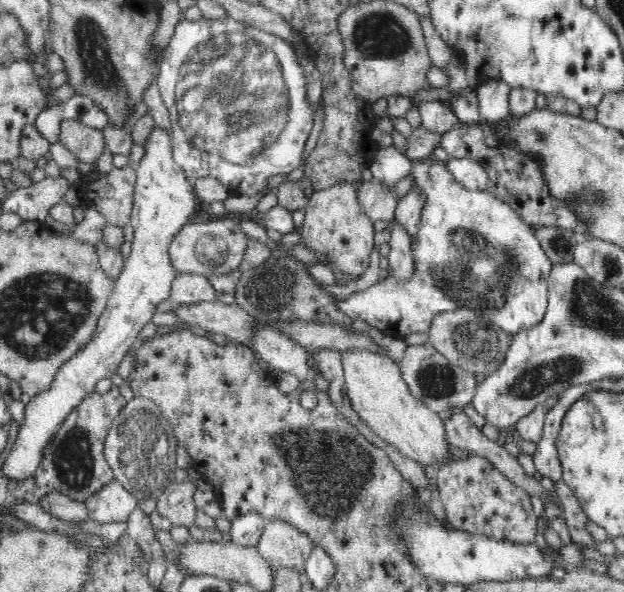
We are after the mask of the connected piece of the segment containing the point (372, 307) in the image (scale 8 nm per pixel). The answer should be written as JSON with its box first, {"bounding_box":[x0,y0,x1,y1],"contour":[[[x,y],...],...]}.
{"bounding_box":[339,158,552,339],"contour":[[[427,158],[426,160],[414,161],[412,169],[410,170],[413,176],[413,184],[420,185],[421,189],[425,190],[425,204],[422,208],[420,227],[415,234],[413,240],[410,242],[410,250],[413,253],[414,273],[406,279],[397,279],[392,275],[387,277],[380,277],[379,281],[369,287],[369,290],[354,292],[349,295],[349,298],[339,302],[339,310],[341,314],[345,314],[346,318],[361,318],[373,326],[377,326],[381,332],[385,334],[393,334],[395,338],[404,339],[407,334],[413,332],[428,332],[430,330],[433,318],[440,313],[453,311],[457,309],[471,309],[476,310],[483,318],[488,318],[501,332],[506,332],[509,335],[515,335],[542,320],[545,316],[548,304],[548,278],[550,270],[552,269],[552,262],[545,251],[541,248],[541,243],[533,235],[533,229],[505,202],[493,196],[486,190],[475,191],[464,188],[457,179],[453,178],[453,173],[447,169],[445,162],[432,161]]]}

